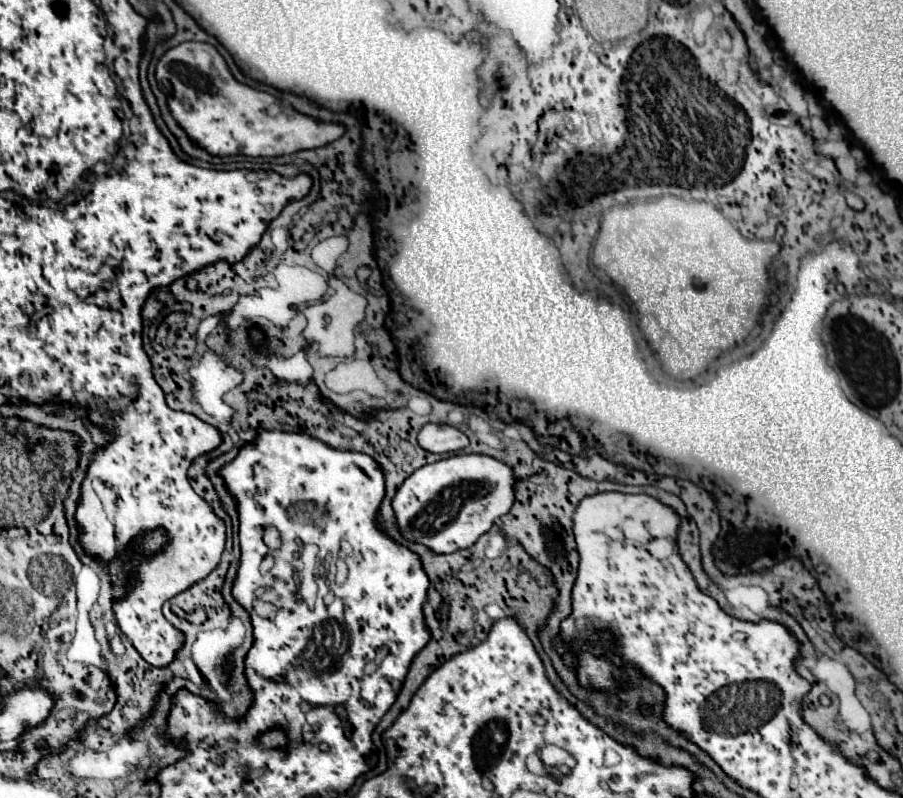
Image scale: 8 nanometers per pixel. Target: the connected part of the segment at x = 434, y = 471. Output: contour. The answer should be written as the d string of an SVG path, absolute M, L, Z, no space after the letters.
M457 454L417 468L393 496L395 522L409 542L427 546L435 554L469 548L495 520L513 506L513 470L483 454Z

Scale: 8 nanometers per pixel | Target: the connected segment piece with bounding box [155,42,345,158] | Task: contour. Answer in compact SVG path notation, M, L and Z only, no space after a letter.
M183 42L169 48L155 66L155 78L167 96L171 116L187 132L193 144L213 156L285 156L327 146L345 132L341 124L323 124L297 114L293 108L279 108L281 102L271 94L237 82L211 44Z

